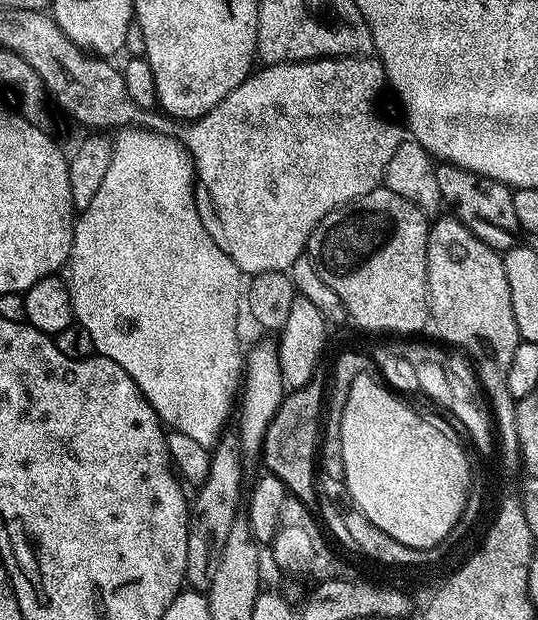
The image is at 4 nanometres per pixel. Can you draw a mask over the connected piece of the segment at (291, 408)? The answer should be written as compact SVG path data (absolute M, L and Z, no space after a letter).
M315 377L300 389L283 394L282 403L276 409L272 421L268 425L268 433L264 433L262 442L261 462L266 462L265 470L271 475L280 477L284 481L287 492L296 496L301 503L313 504L316 497L316 460L319 458L320 424L324 416L324 383L321 378Z

